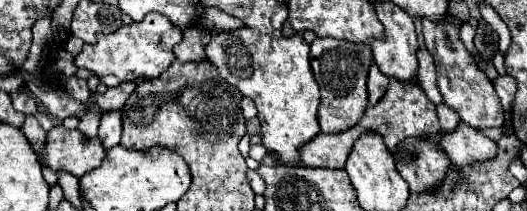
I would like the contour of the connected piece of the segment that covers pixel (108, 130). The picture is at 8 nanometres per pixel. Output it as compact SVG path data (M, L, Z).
M107 112L101 116L101 124L99 124L99 140L103 144L103 148L113 148L115 144L119 144L121 138L121 112Z

